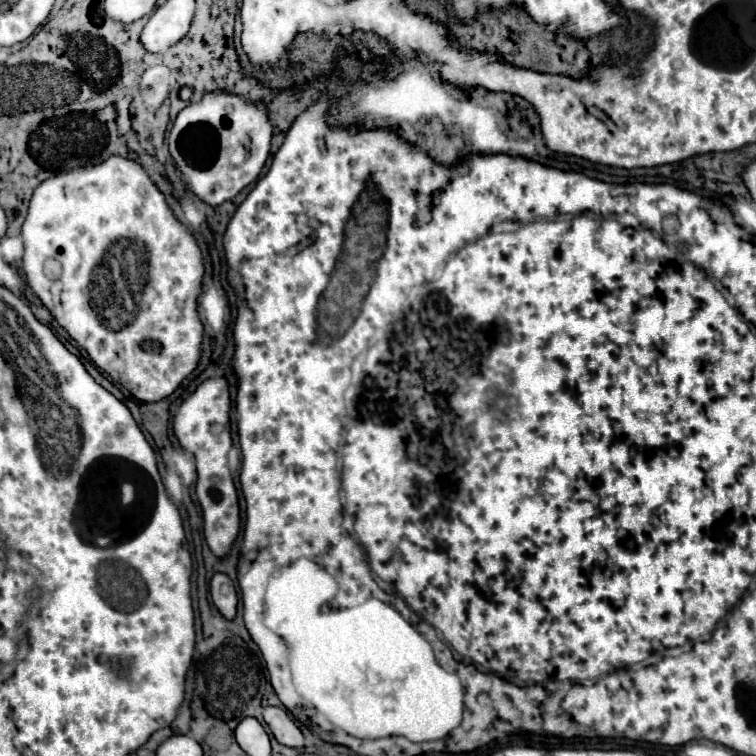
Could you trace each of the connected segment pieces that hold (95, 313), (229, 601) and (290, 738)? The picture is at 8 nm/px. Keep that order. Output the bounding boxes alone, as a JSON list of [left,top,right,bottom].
[[22,156,204,402],[210,572,238,620],[264,708,304,748]]

